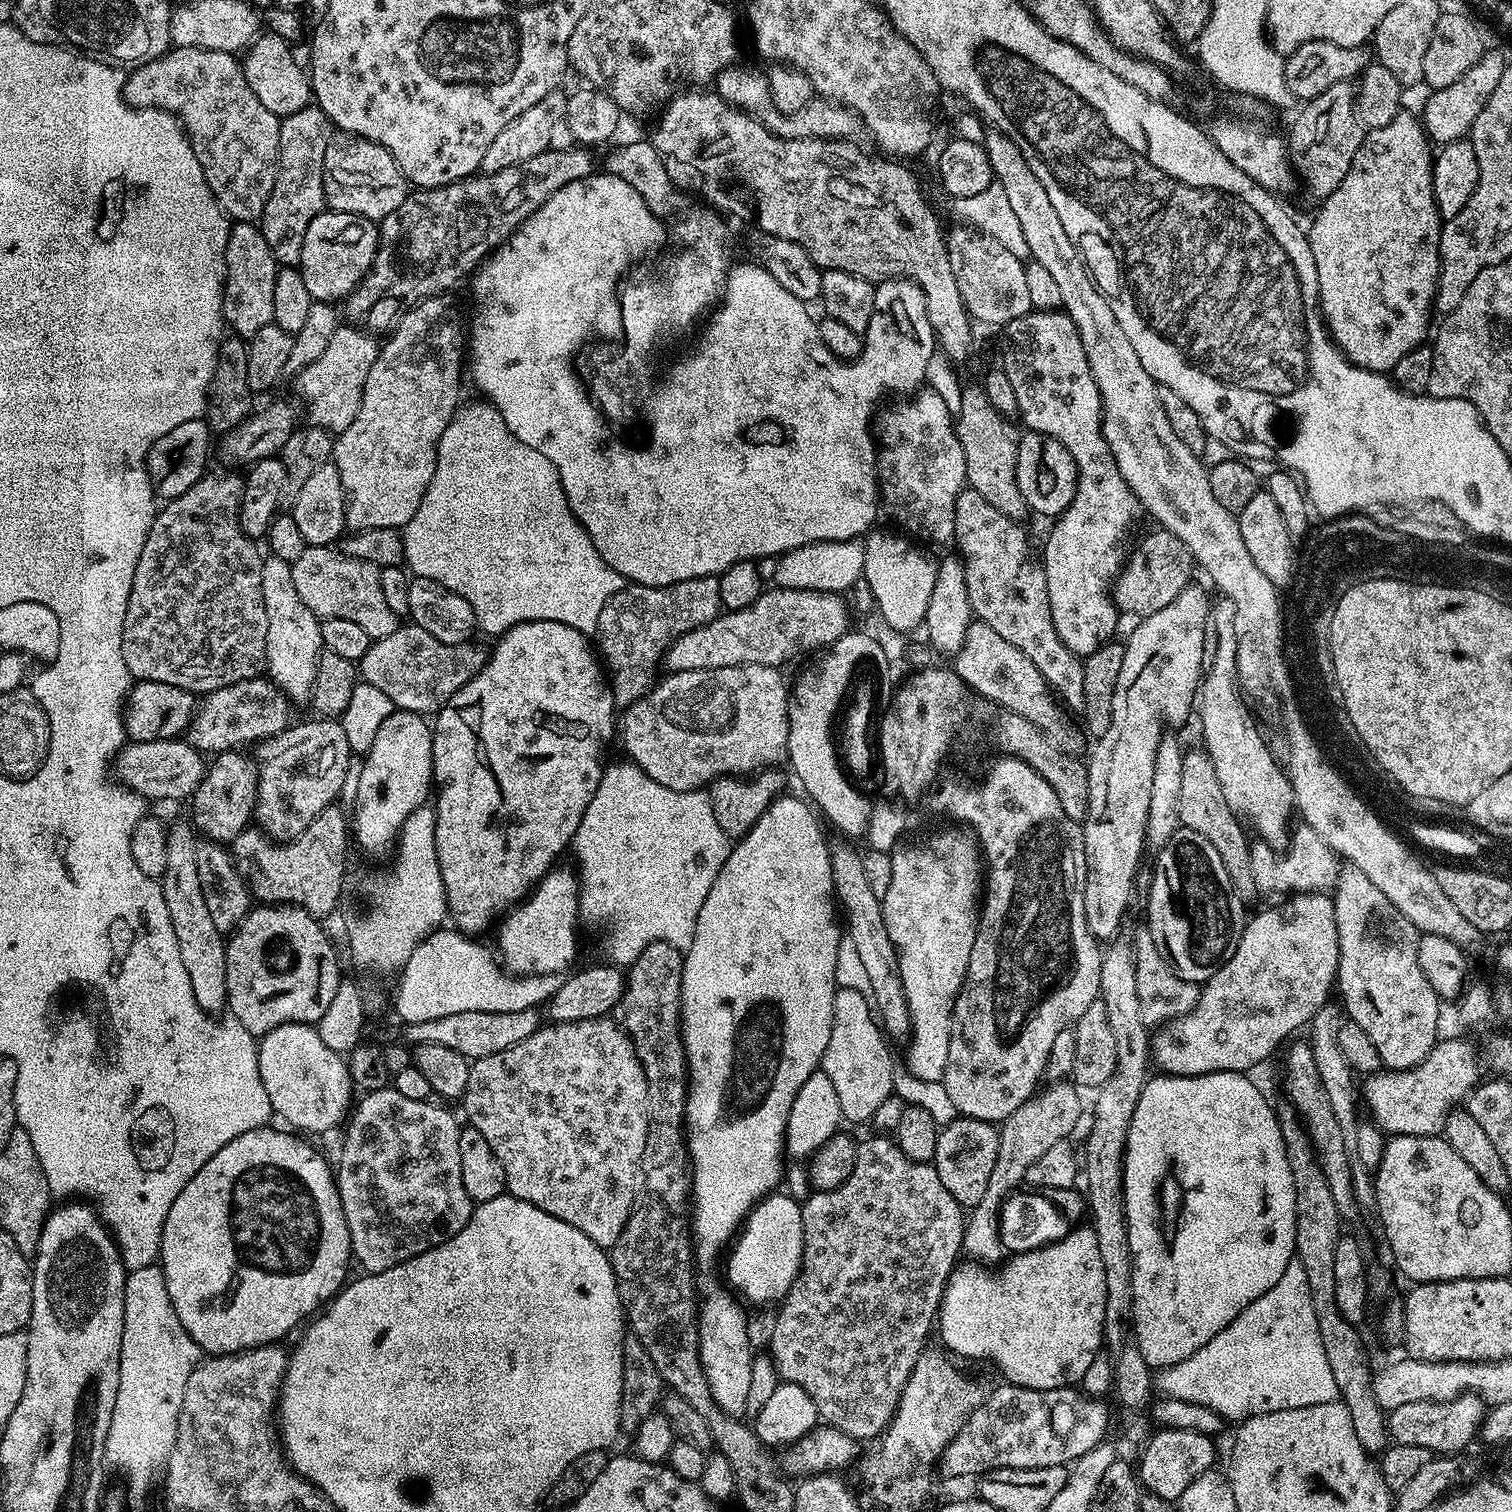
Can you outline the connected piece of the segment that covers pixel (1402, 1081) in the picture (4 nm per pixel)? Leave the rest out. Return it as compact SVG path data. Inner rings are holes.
M1441 1039L1417 1068L1381 1070L1369 1075L1362 1090L1371 1119L1389 1137L1438 1136L1446 1118L1481 1083L1480 1056L1468 1040Z

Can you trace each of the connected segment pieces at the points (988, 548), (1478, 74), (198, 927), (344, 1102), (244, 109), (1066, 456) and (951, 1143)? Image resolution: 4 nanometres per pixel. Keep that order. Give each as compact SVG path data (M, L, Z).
M965 486L958 493L958 502L954 506L954 544L957 544L958 555L964 562L966 570L966 594L970 594L970 606L972 607L973 617L979 623L990 626L990 630L994 630L994 634L1002 634L1002 638L1006 638L1006 642L1010 642L1010 646L1026 646L1028 640L1044 640L1046 632L1054 631L1054 618L1050 618L1050 594L1048 593L1048 579L1044 573L1043 567L1039 563L1032 561L1032 548L1028 545L1028 536L1024 533L1025 525L1019 520L1011 520L1006 518L1006 514L1002 514L1002 510L994 510L994 506L990 506L990 502L986 502L986 498L982 498L982 494L978 494L978 490Z
M1492 50L1485 51L1480 61L1470 66L1470 70L1466 70L1466 74L1458 78L1458 82L1450 82L1450 86L1435 89L1431 93L1432 97L1424 104L1422 123L1433 145L1443 146L1451 140L1463 140L1471 133L1474 118L1482 114L1482 106L1486 106L1490 94L1494 94L1494 86L1498 86L1505 67L1506 61L1502 53L1492 52Z
M191 823L171 825L168 828L168 845L166 846L166 870L162 877L162 887L166 898L166 911L170 913L170 926L174 926L174 938L178 938L178 954L186 965L186 974L190 974L190 984L194 986L194 998L200 1007L209 1014L220 1014L225 1011L228 995L226 994L226 943L225 933L214 926L210 910L206 907L206 898L202 898L202 882L198 882L198 861L196 842L198 836Z
M312 1024L280 1025L259 1037L258 1070L273 1113L301 1133L328 1132L340 1123L341 1127L353 1107L354 1085L345 1057L330 1050Z
M173 47L156 60L135 67L124 82L124 100L134 108L160 108L179 120L190 146L202 166L202 174L224 215L236 222L256 222L264 213L270 190L274 190L276 167L280 165L281 117L270 114L246 86L243 65L231 52Z
M1031 430L1016 440L1016 481L1029 509L1040 516L1055 518L1070 506L1076 493L1076 463L1062 442L1053 436Z
M957 1115L955 1119L937 1131L934 1167L938 1170L938 1178L942 1178L942 1186L946 1186L950 1194L954 1194L954 1198L961 1206L971 1210L978 1202L982 1202L982 1194L986 1194L986 1186L990 1186L990 1173L993 1172L994 1162L998 1158L1000 1134L997 1125L987 1120L962 1115Z

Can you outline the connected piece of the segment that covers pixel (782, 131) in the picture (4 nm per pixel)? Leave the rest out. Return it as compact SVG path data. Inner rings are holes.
M735 64L729 68L724 68L717 76L717 83L736 84L736 97L731 97L730 103L733 108L739 108L741 112L746 112L766 130L770 130L773 136L786 138L787 140L797 140L798 138L822 138L823 140L850 140L855 141L856 136L864 136L866 129L864 123L848 108L841 108L838 104L833 104L823 98L812 98L808 104L792 113L789 116L781 110L776 110L774 102L771 101L771 88L768 85L768 77L761 70L746 68L742 64Z

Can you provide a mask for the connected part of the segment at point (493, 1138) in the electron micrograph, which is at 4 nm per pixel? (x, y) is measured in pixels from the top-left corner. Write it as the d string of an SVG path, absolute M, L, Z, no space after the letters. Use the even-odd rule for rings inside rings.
M599 1016L589 1020L568 1021L557 1024L545 1023L528 1038L523 1038L509 1049L499 1050L496 1054L489 1054L471 1061L468 1070L466 1090L462 1097L464 1112L468 1115L467 1123L490 1142L490 1150L498 1154L498 1162L502 1162L504 1173L508 1179L507 1191L520 1200L538 1206L538 1210L546 1210L554 1218L582 1230L590 1242L600 1248L611 1249L614 1242L618 1242L618 1234L626 1226L626 1218L632 1209L636 1197L638 1177L640 1176L640 1159L646 1150L648 1137L648 1083L646 1074L640 1065L640 1059L632 1045L632 1040L627 1032L616 1023L615 1019Z

